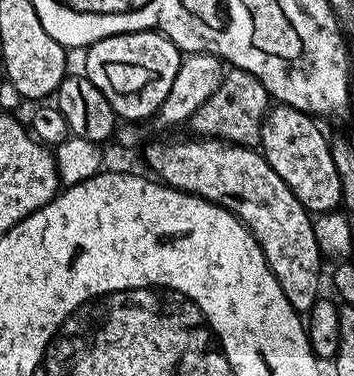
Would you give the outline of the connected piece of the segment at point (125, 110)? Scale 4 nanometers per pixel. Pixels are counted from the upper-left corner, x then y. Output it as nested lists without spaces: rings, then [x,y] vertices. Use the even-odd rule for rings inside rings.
[[[139,30],[133,34],[115,34],[103,38],[87,47],[84,58],[83,73],[92,81],[94,88],[110,100],[114,112],[124,120],[151,119],[157,108],[166,100],[170,88],[174,88],[174,76],[178,76],[178,68],[182,61],[182,52],[165,34],[158,34],[155,30]]]

